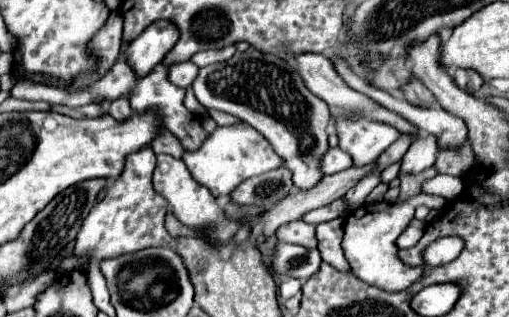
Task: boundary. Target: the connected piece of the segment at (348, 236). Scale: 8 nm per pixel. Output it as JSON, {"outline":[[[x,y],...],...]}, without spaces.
{"outline":[[[421,193],[421,195],[407,199],[401,205],[391,205],[385,201],[383,203],[369,203],[369,205],[363,205],[347,215],[345,227],[343,227],[343,231],[345,231],[343,251],[345,251],[345,257],[351,265],[351,271],[357,277],[361,277],[361,281],[375,285],[375,287],[381,287],[383,291],[395,293],[395,291],[403,291],[403,289],[411,287],[421,277],[423,271],[419,267],[409,267],[399,259],[399,247],[395,243],[397,237],[405,231],[405,227],[413,219],[417,205],[443,207],[445,199]]]}

